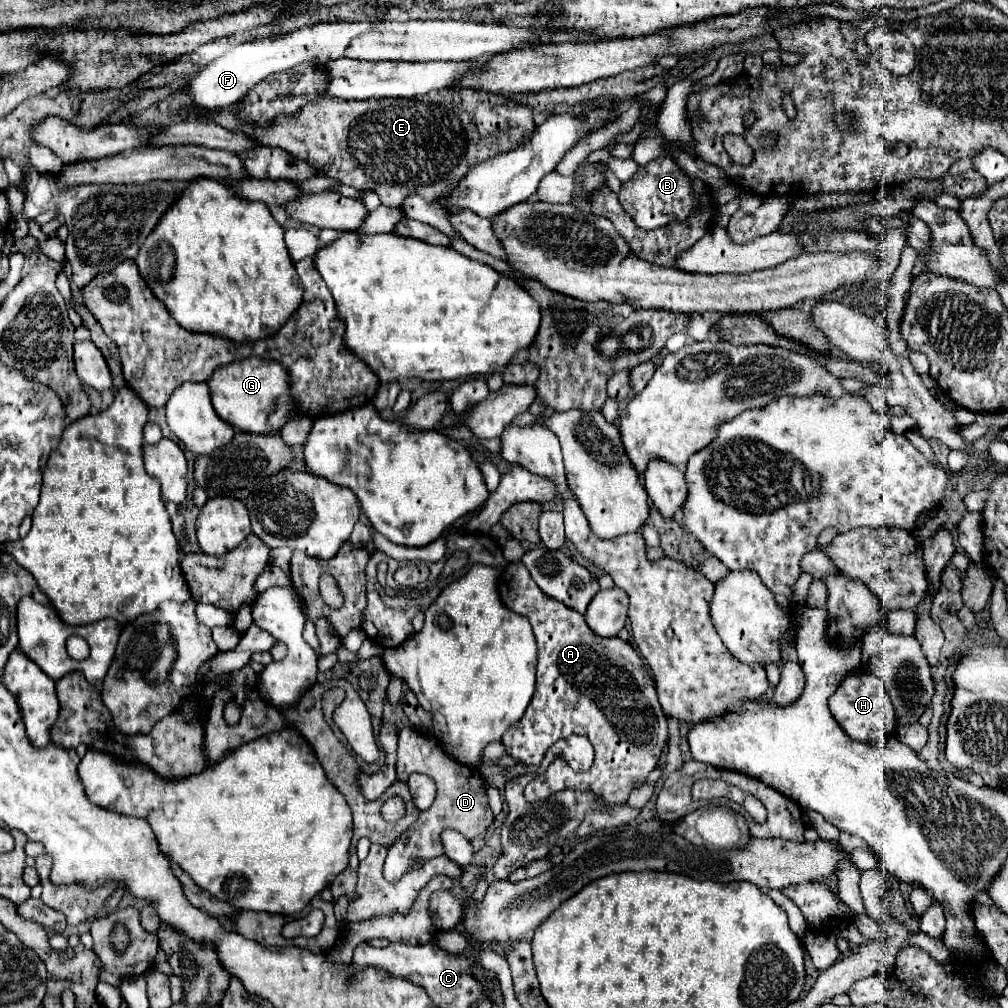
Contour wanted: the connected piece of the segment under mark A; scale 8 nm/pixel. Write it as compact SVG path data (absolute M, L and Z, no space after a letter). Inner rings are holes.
M510 562L506 566L506 570L498 578L498 594L508 610L524 614L530 620L538 644L536 692L518 724L510 726L504 732L502 742L506 744L506 752L522 764L540 764L548 750L548 744L556 744L558 740L568 738L572 734L586 736L596 752L594 764L588 772L574 772L572 788L566 789L592 790L606 804L626 802L630 792L636 786L640 786L646 780L646 776L656 768L658 756L662 754L662 748L668 740L666 714L662 712L654 682L650 674L644 670L642 658L628 642L620 640L618 636L602 638L594 634L580 612L574 612L572 608L558 604L558 600L550 600L550 596L542 596L542 590L538 590L534 580L530 580L530 574L526 572L526 566L522 562ZM620 752L642 752L642 768L634 766L634 762Z

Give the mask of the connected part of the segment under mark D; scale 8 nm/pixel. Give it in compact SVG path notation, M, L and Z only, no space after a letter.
M402 728L400 736L398 736L398 762L396 762L396 778L400 782L408 782L410 774L426 774L436 782L436 798L434 804L420 812L418 820L410 826L410 830L402 836L402 840L398 840L396 844L392 844L392 848L388 850L386 856L386 866L384 866L384 878L388 882L396 882L404 876L404 872L410 872L418 862L426 862L430 858L442 856L444 848L442 848L442 832L444 830L456 830L460 832L464 838L472 840L476 836L480 836L494 820L492 810L488 806L486 800L486 782L482 780L480 772L476 768L468 768L456 760L452 760L438 744L436 738L416 730L416 728Z

